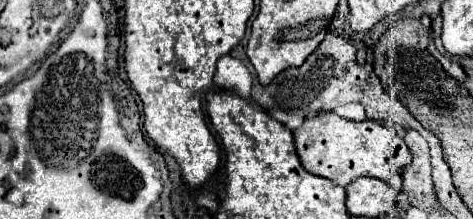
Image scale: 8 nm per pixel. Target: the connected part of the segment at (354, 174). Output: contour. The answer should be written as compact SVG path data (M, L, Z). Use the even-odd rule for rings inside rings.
M320 112L314 118L306 118L292 134L302 166L310 174L324 176L338 186L346 186L360 176L372 176L384 180L400 192L402 168L412 162L412 154L402 136L398 136L392 126L382 126L374 120L354 122L340 118L336 112Z

